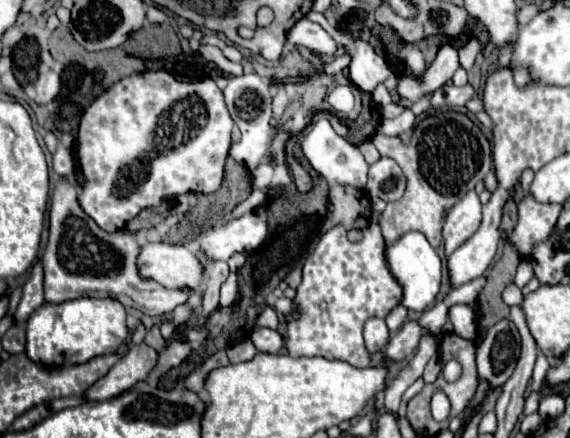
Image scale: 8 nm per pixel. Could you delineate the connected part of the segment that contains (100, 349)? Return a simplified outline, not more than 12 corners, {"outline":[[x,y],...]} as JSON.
{"outline":[[114,298],[40,306],[26,354],[68,366],[128,336]]}

